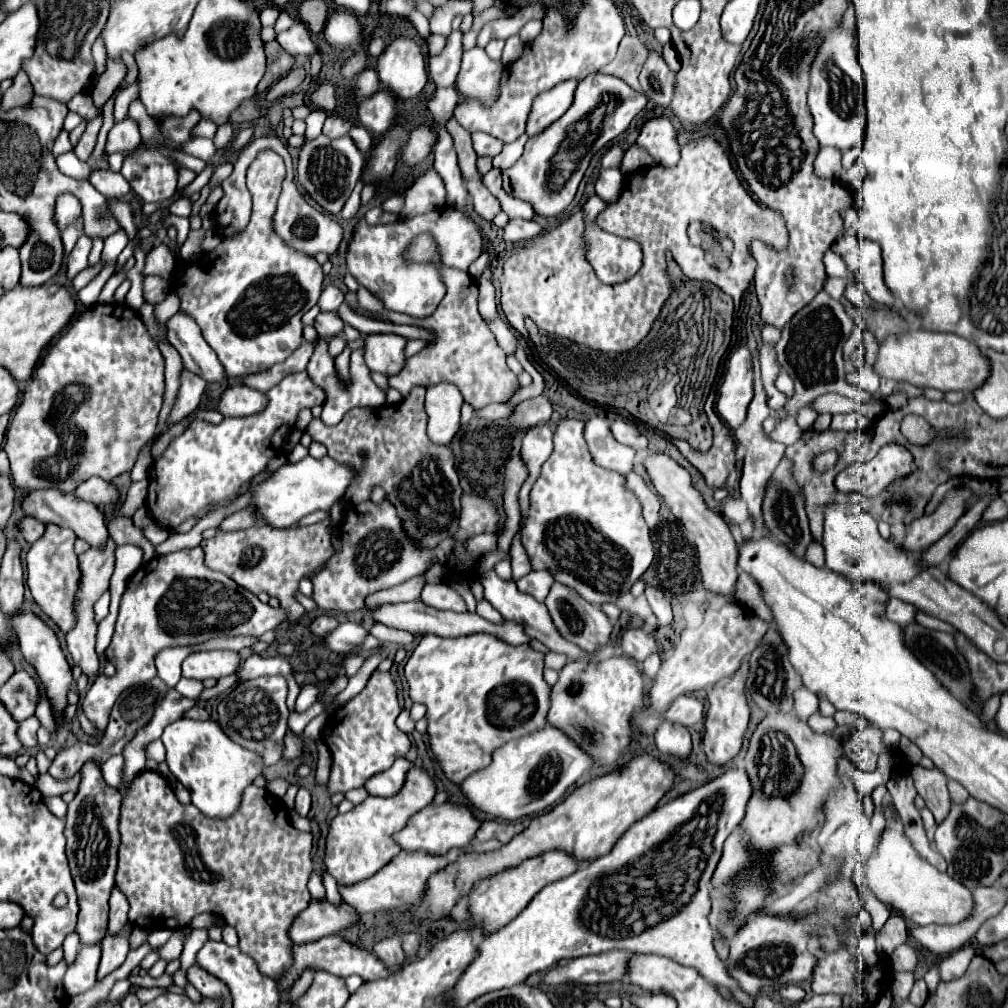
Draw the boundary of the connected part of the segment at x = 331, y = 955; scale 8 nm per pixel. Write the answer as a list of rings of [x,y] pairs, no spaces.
[[[328,935],[324,939],[318,939],[314,943],[304,943],[304,945],[292,945],[292,955],[294,955],[294,963],[280,975],[280,991],[286,991],[288,987],[292,987],[304,971],[328,971],[330,975],[336,977],[348,977],[348,975],[360,975],[364,981],[376,981],[376,979],[384,979],[388,975],[392,975],[384,963],[380,963],[378,957],[374,957],[372,953],[358,949],[350,943],[346,943],[342,937],[338,935]]]

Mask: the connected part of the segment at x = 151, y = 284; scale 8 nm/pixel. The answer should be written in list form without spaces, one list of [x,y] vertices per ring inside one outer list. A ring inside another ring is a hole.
[[[145,277],[143,282],[143,297],[145,301],[154,305],[159,304],[165,299],[169,291],[169,283],[162,279],[162,277]]]

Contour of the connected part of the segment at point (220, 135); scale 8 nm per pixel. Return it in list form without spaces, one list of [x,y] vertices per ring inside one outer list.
[[[224,123],[224,125],[220,125],[218,131],[216,131],[214,145],[216,145],[218,151],[224,151],[224,149],[232,143],[232,139],[234,139],[234,127],[232,127],[230,123]]]

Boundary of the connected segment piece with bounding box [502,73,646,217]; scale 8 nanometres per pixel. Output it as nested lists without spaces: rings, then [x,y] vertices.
[[[602,73],[584,77],[576,87],[572,107],[548,125],[546,131],[530,137],[524,145],[522,157],[512,167],[502,171],[504,189],[516,199],[530,201],[534,211],[542,217],[562,213],[572,203],[592,155],[598,153],[608,141],[624,133],[630,119],[644,107],[646,97],[630,89],[622,79]]]

